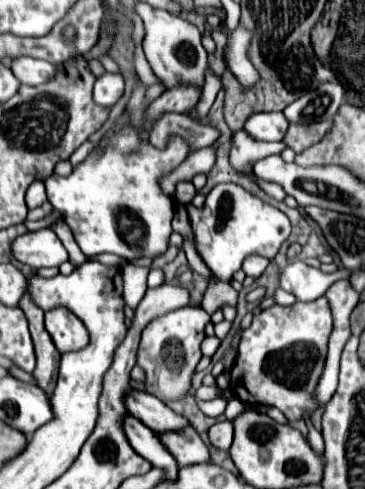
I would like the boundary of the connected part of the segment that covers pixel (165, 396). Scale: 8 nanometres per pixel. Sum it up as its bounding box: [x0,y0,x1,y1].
[137,306,211,404]

